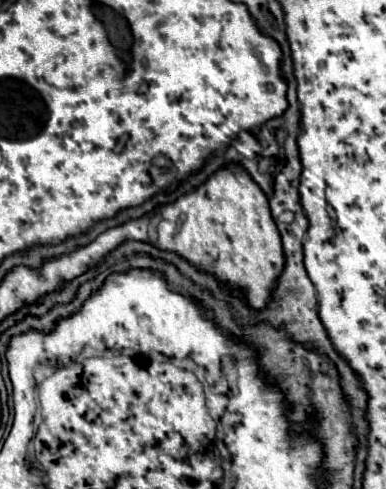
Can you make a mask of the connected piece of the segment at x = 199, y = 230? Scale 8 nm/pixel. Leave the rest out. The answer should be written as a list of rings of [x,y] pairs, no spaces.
[[[227,163],[191,193],[161,207],[155,245],[175,251],[203,272],[214,273],[231,287],[243,287],[251,307],[267,305],[285,265],[281,237],[261,187],[239,163]]]

